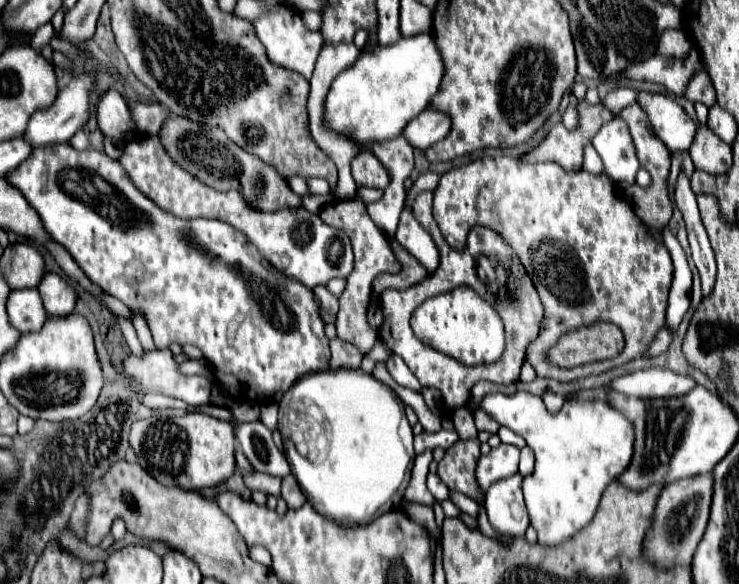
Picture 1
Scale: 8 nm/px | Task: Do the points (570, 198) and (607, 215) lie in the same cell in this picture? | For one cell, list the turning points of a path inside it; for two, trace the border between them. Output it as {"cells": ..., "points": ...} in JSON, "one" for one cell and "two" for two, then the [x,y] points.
{"cells":"one","points":[[591,202]]}

